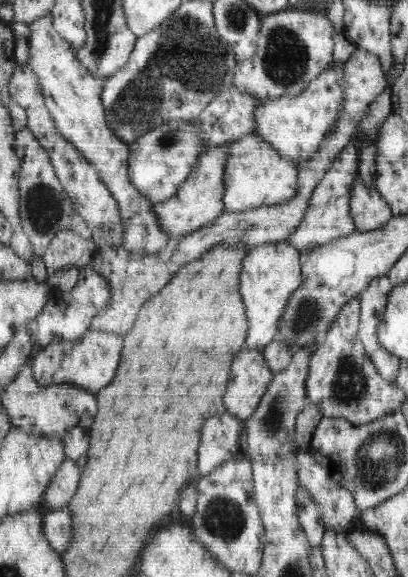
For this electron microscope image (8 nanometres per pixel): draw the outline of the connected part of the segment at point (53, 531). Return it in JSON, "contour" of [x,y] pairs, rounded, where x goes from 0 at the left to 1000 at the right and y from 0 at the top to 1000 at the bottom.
{"contour":[[[169,877],[150,882],[113,882],[105,889],[105,927],[140,958],[159,953],[169,943],[169,919],[174,919],[174,891]]]}

